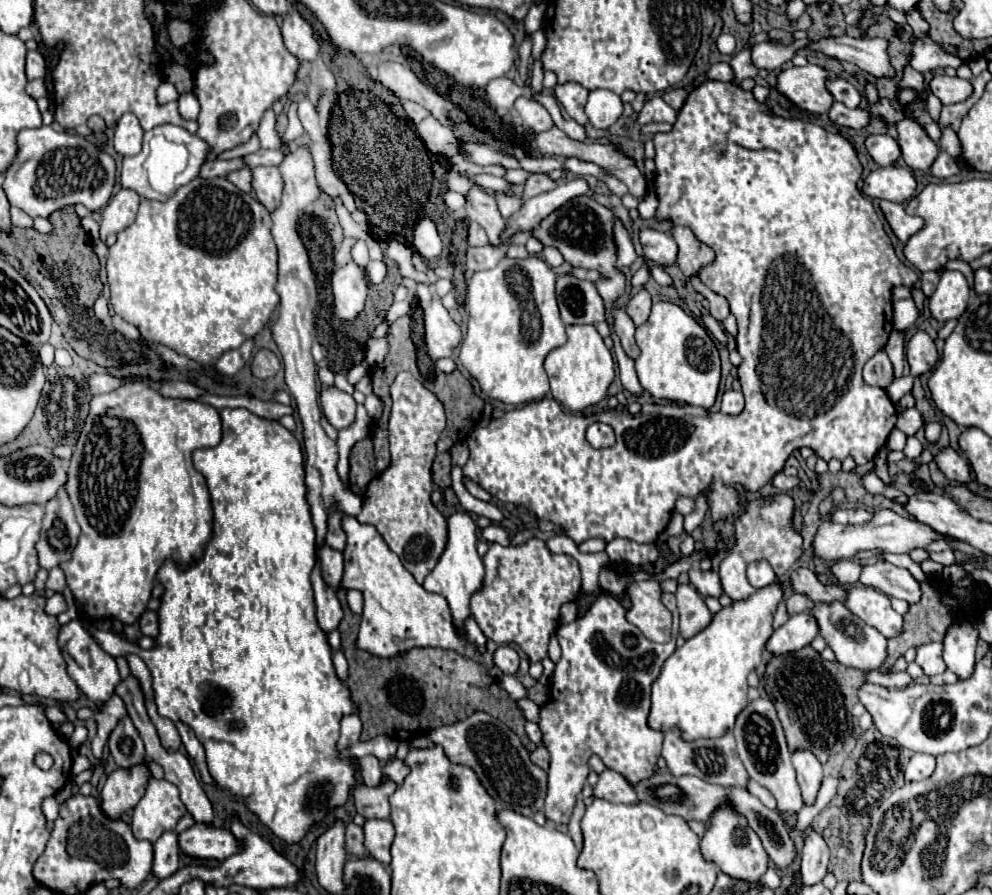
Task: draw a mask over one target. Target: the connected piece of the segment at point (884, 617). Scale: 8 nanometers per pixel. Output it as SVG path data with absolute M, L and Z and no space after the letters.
M861 584L847 586L847 608L865 624L877 628L885 638L895 638L903 632L903 616L891 608L885 594Z

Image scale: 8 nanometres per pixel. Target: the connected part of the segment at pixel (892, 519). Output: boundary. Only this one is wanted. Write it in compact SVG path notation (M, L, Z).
M881 510L881 512L875 512L871 522L861 524L861 526L843 526L843 524L833 524L833 522L821 524L821 528L813 540L813 550L823 560L835 562L841 558L851 558L859 550L877 550L877 548L891 552L891 554L911 554L915 548L927 548L935 540L951 542L955 538L939 534L931 526L921 524L917 520L899 516L893 510Z

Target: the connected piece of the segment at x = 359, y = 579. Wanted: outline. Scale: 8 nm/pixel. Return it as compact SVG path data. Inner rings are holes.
M355 516L343 518L343 530L347 534L347 546L343 550L345 570L341 578L341 588L355 588L363 594L363 611L357 637L357 646L379 656L395 656L407 648L415 646L435 646L445 650L463 652L465 640L453 624L447 600L439 594L427 592L415 582L409 570L401 564L379 532L373 526L359 524Z

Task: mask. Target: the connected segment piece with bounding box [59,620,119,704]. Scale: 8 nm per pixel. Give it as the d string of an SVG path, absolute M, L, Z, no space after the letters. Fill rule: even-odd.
M73 620L73 622L65 624L65 626L61 626L59 646L61 646L65 662L67 662L67 672L75 680L79 690L83 690L83 694L87 694L95 704L103 704L107 698L113 696L113 688L119 682L119 672L117 672L115 658L109 656L97 644L97 640L91 636L89 630L85 630L81 626L79 620Z

